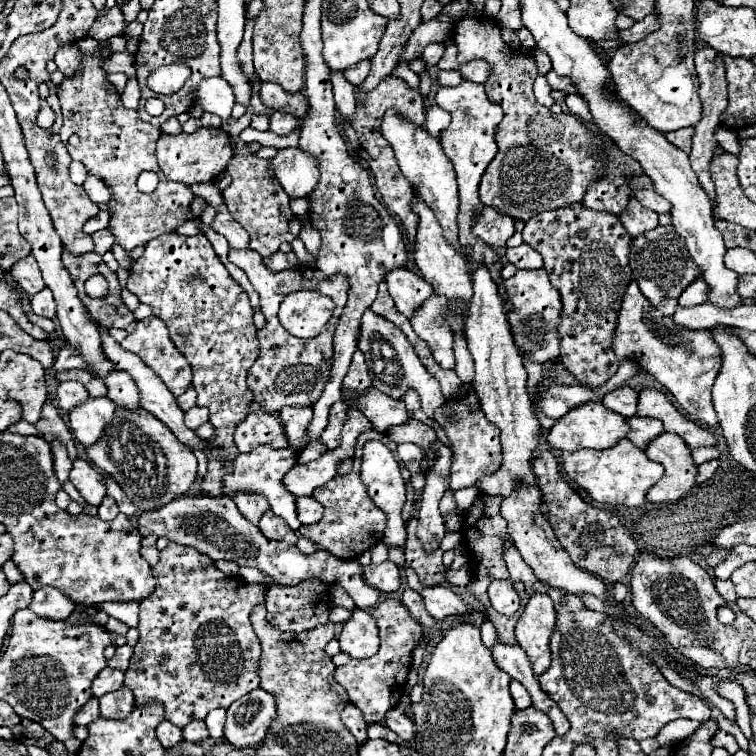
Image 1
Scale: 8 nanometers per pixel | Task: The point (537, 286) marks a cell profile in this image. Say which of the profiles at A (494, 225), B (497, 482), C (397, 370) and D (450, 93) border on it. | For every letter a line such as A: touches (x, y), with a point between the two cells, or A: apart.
A: apart
B: touches (512, 335)
C: apart
D: touches (508, 297)

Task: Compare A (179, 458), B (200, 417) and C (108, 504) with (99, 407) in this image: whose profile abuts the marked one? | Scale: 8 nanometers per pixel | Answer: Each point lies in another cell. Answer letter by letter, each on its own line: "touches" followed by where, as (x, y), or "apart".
A: touches (104, 429)
B: apart
C: apart

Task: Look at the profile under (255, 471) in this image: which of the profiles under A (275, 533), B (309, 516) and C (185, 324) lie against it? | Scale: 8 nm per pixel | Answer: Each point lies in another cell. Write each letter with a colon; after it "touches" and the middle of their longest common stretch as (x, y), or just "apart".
A: touches (283, 519)
B: touches (297, 512)
C: touches (234, 459)

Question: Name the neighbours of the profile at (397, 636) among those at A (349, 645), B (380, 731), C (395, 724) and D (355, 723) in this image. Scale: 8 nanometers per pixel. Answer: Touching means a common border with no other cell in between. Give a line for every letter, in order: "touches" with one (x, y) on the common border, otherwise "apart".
A: touches (378, 636)
B: touches (375, 722)
C: touches (386, 713)
D: touches (360, 710)

